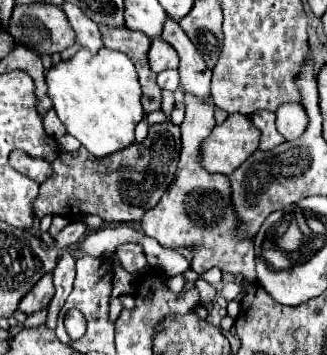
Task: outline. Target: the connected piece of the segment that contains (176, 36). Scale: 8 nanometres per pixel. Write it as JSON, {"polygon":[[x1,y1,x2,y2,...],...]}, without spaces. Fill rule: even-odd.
{"polygon":[[169,18,165,22,161,38,169,42,181,58,179,76,181,76,181,86,185,88,185,92,197,98,209,98,211,96,211,70,205,66,203,58,199,56,191,40,185,36,185,32,181,32,181,26]]}

